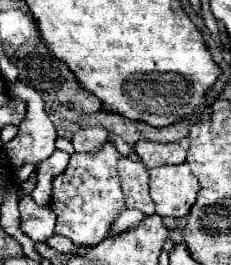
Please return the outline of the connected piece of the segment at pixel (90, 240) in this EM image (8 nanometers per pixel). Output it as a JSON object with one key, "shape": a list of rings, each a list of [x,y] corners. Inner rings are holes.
{"shape":[[[106,141],[96,153],[72,153],[68,161],[68,169],[60,173],[60,177],[52,179],[52,205],[50,209],[56,213],[56,233],[68,237],[74,245],[94,247],[100,243],[112,221],[118,217],[122,209],[126,209],[124,193],[120,187],[118,175],[118,159],[120,153],[116,147]]]}

